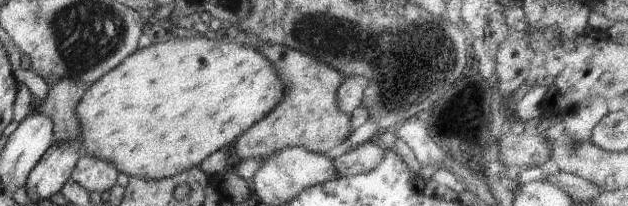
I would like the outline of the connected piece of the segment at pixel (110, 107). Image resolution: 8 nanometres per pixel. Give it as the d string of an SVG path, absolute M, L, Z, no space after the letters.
M205 34L201 38L192 37L191 40L173 37L167 42L154 43L149 47L137 49L129 56L126 56L123 62L119 63L119 66L112 68L91 86L88 86L76 108L82 136L83 154L110 162L114 164L119 173L123 172L123 174L129 177L142 178L146 181L149 179L164 179L165 177L172 177L177 173L186 173L190 168L200 165L205 158L216 150L223 149L227 145L232 146L234 140L240 134L243 134L243 131L251 128L268 111L273 110L275 105L283 98L284 84L275 72L272 62L268 61L265 55L260 53L255 47L247 44L239 46L233 40L226 40L221 35L215 50L207 48L207 40L213 40L211 34L209 36Z

